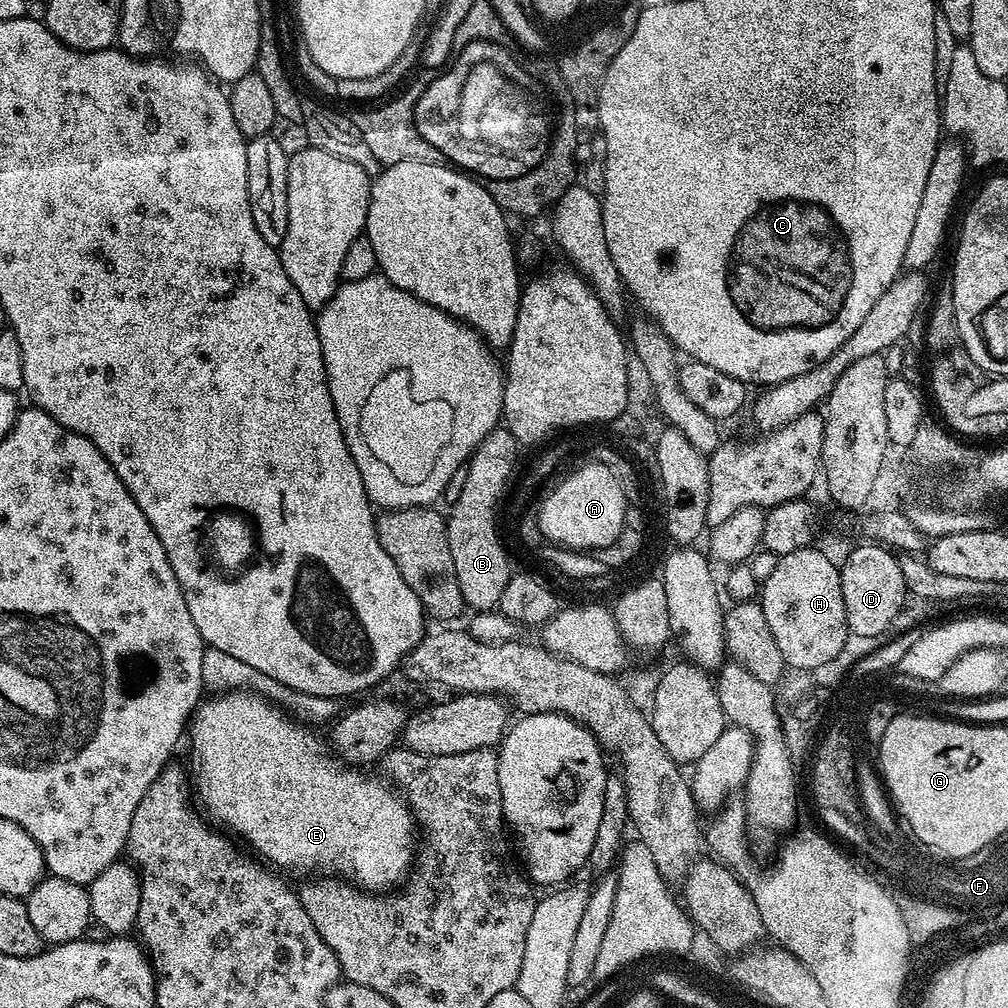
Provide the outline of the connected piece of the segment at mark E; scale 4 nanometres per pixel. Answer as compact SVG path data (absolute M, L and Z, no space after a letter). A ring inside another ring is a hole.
M251 690L225 692L212 699L216 700L205 699L193 712L190 723L186 728L186 740L188 738L189 742L192 743L192 768L190 767L190 772L194 777L194 796L202 809L203 815L213 825L219 826L229 833L237 832L253 848L251 851L261 861L267 862L276 870L285 868L288 872L316 872L312 874L323 874L328 878L343 878L355 887L373 894L387 893L389 890L405 883L406 877L414 864L414 853L418 848L418 825L411 808L408 807L408 801L400 795L399 791L387 779L381 778L379 775L377 775L378 777L371 776L368 773L371 771L361 770L359 767L349 766L347 763L341 762L330 751L329 745L325 741L324 745L312 733L315 731L309 725L301 724L299 720L293 720L280 705L256 695Z

